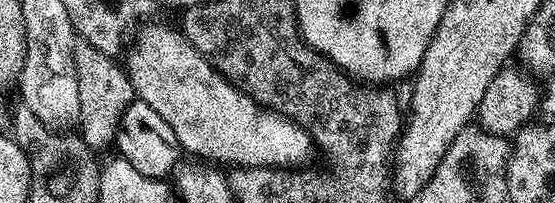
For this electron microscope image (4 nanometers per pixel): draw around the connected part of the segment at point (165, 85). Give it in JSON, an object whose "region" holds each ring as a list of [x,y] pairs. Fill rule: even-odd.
{"region":[[[149,22],[139,34],[135,36],[130,50],[127,52],[128,63],[126,70],[128,80],[132,82],[135,98],[139,102],[150,105],[162,116],[162,121],[174,129],[174,137],[178,137],[181,148],[188,151],[189,156],[200,161],[207,161],[212,165],[229,163],[229,168],[237,167],[271,167],[273,169],[300,169],[303,163],[312,159],[314,144],[312,138],[306,134],[294,121],[284,115],[271,111],[269,107],[262,107],[255,103],[245,91],[239,91],[230,80],[225,79],[212,66],[208,56],[190,42],[179,30],[172,27],[162,27],[156,22]]]}

